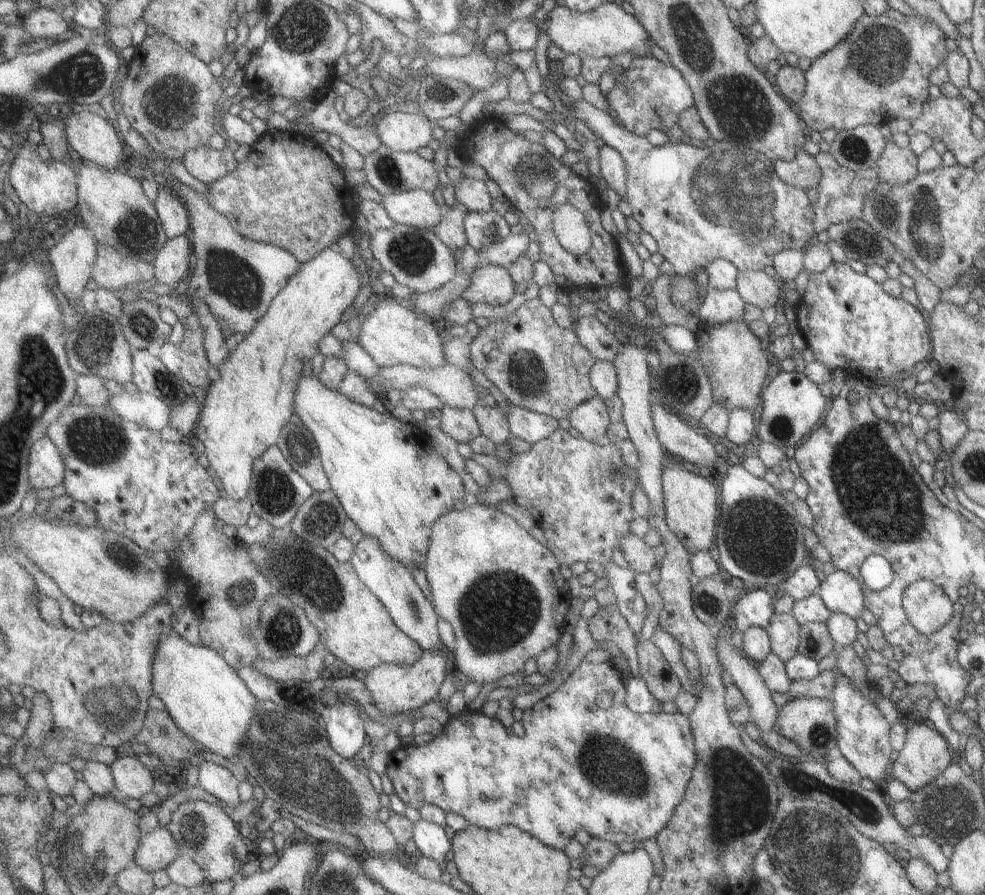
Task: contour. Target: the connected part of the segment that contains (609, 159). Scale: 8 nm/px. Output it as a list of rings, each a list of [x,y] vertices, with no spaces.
[[[608,145],[602,146],[600,150],[595,149],[595,154],[595,159],[600,164],[601,177],[608,183],[609,188],[613,188],[623,199],[627,191],[627,170],[624,159],[619,152]]]

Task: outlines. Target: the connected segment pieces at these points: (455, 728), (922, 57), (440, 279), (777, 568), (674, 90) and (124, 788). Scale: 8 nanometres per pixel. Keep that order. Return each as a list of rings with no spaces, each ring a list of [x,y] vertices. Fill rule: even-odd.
[[[580,661],[580,664],[577,664],[577,667],[570,671],[568,678],[555,691],[536,701],[536,704],[523,712],[521,723],[525,728],[525,733],[522,736],[512,732],[511,728],[502,725],[497,718],[488,717],[478,707],[466,708],[458,716],[452,718],[432,742],[419,747],[416,744],[401,746],[392,753],[392,763],[389,766],[388,775],[394,782],[395,791],[406,805],[418,810],[423,804],[438,805],[448,812],[454,811],[462,815],[470,822],[470,825],[493,831],[500,827],[514,825],[523,829],[524,832],[532,833],[532,836],[535,836],[542,844],[560,851],[565,851],[571,838],[581,829],[586,830],[592,837],[615,845],[619,845],[621,842],[632,842],[638,846],[647,838],[656,836],[660,829],[666,826],[676,805],[684,798],[688,781],[696,766],[697,756],[689,716],[683,715],[680,711],[671,713],[658,711],[646,714],[631,711],[625,703],[624,680],[612,662],[595,664]],[[600,693],[610,693],[613,696],[610,708],[601,709],[595,703]]]
[[[864,13],[842,43],[811,62],[810,68],[804,73],[805,91],[802,98],[796,102],[796,110],[798,116],[812,130],[821,133],[828,128],[847,131],[865,124],[879,127],[890,119],[912,120],[922,114],[924,101],[930,98],[928,76],[949,52],[944,46],[944,27],[938,27],[936,23],[926,21],[925,18],[907,18],[905,22],[899,22],[887,14],[871,17]]]
[[[400,223],[389,229],[372,230],[371,246],[376,257],[378,270],[386,270],[396,278],[396,281],[408,286],[416,293],[431,293],[452,282],[457,276],[457,256],[455,252],[444,242],[437,231],[418,228],[412,225]]]
[[[731,465],[722,476],[720,511],[715,530],[713,553],[720,566],[744,583],[757,588],[780,584],[798,567],[809,561],[804,544],[804,526],[798,522],[794,505],[784,499],[762,477],[756,477],[741,465]]]
[[[646,55],[634,57],[629,68],[624,68],[625,80],[616,81],[607,94],[609,110],[612,110],[621,126],[628,132],[647,136],[650,130],[668,131],[678,122],[680,113],[695,103],[693,92],[682,73],[674,66],[666,65],[656,57]]]
[[[137,756],[120,757],[111,767],[117,784],[117,793],[122,797],[140,799],[144,794],[152,792],[156,786],[154,772]]]

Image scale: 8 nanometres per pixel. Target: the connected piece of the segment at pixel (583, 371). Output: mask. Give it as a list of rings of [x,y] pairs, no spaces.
[[[539,297],[524,301],[507,321],[492,321],[487,328],[480,328],[469,344],[469,353],[480,377],[486,376],[505,394],[510,404],[529,411],[558,420],[566,419],[576,406],[597,394],[589,381],[589,372],[597,359],[579,343],[573,329],[560,328],[560,325],[556,324],[551,308],[544,305]]]

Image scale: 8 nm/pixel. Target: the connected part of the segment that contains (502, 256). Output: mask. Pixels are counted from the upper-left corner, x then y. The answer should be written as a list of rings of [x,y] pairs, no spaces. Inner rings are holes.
[[[518,230],[508,235],[506,239],[499,240],[496,243],[492,243],[482,251],[477,251],[479,262],[476,267],[480,265],[495,264],[503,267],[507,267],[513,260],[516,260],[520,255],[524,255],[528,244],[531,240],[526,235],[524,230]]]

